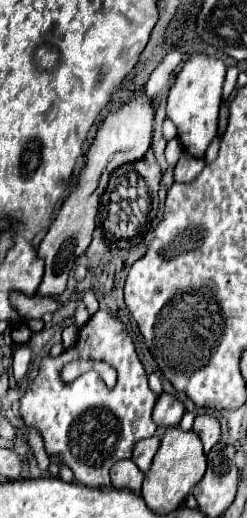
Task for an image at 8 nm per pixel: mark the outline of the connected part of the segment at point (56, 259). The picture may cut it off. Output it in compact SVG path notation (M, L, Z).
M143 93L133 95L129 103L121 105L117 111L113 111L101 119L95 141L87 153L87 165L79 175L77 189L71 191L71 195L63 201L45 239L41 241L41 245L37 249L37 257L45 261L45 273L43 273L43 281L37 289L37 295L55 297L65 291L67 275L75 263L77 253L85 253L85 249L91 243L97 209L99 209L99 197L107 187L107 179L109 179L111 171L123 163L137 161L147 153L147 149L151 145L151 123L153 123L153 107L151 107L151 101Z

